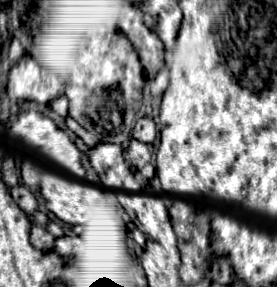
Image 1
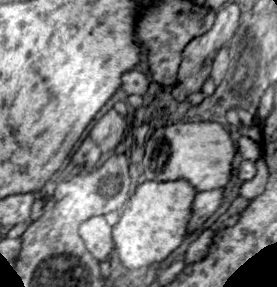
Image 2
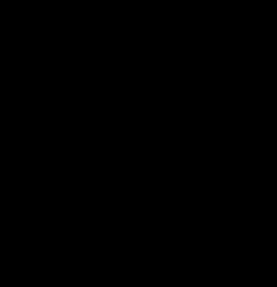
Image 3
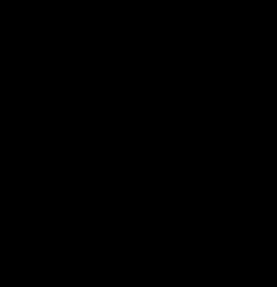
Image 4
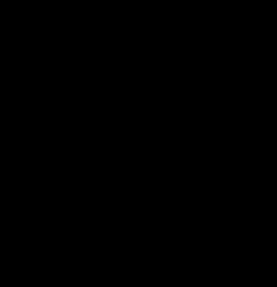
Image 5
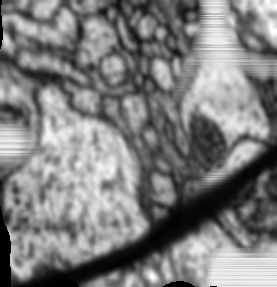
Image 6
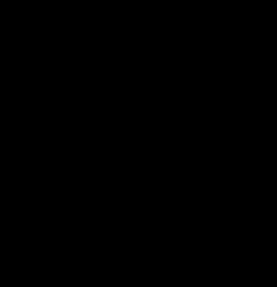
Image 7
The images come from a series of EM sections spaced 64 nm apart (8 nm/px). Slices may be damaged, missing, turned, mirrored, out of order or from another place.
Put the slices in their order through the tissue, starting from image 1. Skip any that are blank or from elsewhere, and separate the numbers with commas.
1, 2, 6

